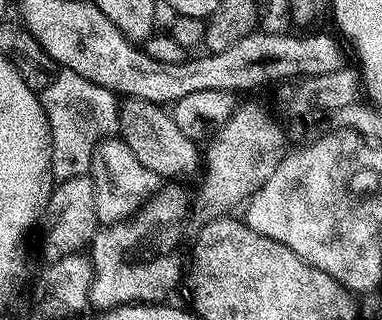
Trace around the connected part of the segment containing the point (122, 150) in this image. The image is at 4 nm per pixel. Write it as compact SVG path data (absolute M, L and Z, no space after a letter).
M109 139L99 146L92 161L90 176L96 188L98 217L104 227L135 218L162 188L162 178L154 175L154 171L146 171L146 167L138 163L134 151L130 151L130 147L126 147L126 143L119 139Z

